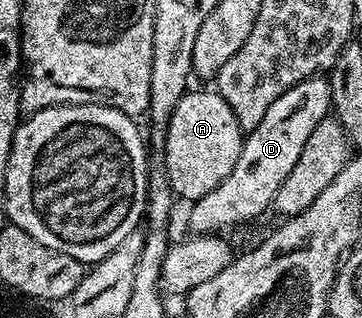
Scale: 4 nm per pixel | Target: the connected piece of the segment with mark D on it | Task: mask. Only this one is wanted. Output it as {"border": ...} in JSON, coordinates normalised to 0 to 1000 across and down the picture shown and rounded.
{"border":[[[898,239],[854,242],[848,255],[818,261],[740,349],[729,349],[729,374],[704,406],[677,421],[663,500],[652,500],[652,525],[641,525],[641,550],[608,575],[575,613],[522,648],[525,733],[536,739],[591,739],[633,708],[657,708],[666,695],[691,695],[743,660],[757,642],[757,616],[779,597],[785,563],[796,563],[796,538],[818,525],[818,500],[829,500],[829,475],[840,475],[840,450],[851,450],[851,425],[873,412],[873,399],[914,352],[912,261]]]}

